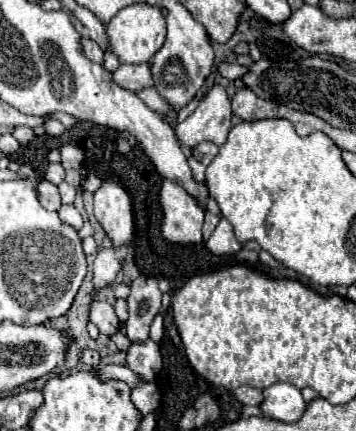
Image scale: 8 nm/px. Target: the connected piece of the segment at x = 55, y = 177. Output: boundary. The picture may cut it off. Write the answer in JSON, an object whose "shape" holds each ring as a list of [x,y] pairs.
{"shape":[[[52,162],[52,164],[48,164],[44,178],[50,180],[52,184],[60,184],[60,182],[64,180],[64,168],[62,168],[62,164],[60,164],[60,162]]]}

